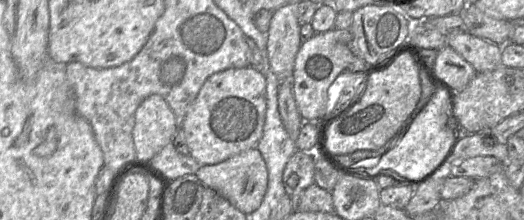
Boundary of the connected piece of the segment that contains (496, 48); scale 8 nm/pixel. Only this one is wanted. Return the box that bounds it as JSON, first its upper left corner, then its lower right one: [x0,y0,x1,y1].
[447,30,503,73]

